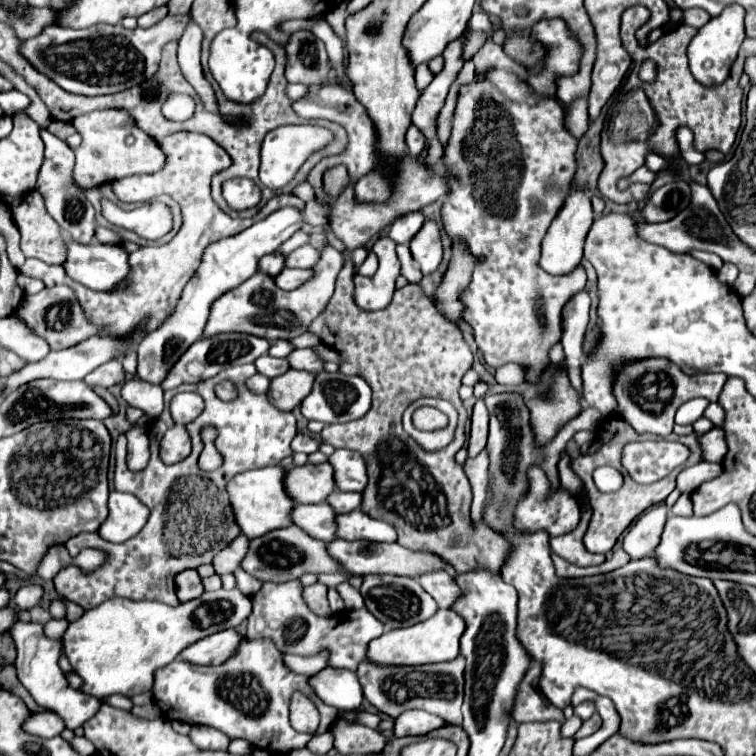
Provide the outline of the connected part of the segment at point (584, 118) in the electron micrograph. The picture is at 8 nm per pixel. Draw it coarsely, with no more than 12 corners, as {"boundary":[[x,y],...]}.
{"boundary":[[586,99],[570,103],[566,127],[574,137],[586,135],[590,121]]}

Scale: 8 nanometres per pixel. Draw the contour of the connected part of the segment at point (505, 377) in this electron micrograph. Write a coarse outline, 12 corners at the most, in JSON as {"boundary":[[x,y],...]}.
{"boundary":[[516,363],[498,367],[494,377],[502,385],[524,383],[524,369]]}

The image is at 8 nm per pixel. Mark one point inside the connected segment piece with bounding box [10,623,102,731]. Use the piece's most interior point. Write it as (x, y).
(37, 662)

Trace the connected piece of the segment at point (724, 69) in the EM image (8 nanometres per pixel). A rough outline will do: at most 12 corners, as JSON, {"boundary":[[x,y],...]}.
{"boundary":[[726,7],[688,45],[690,73],[724,83],[738,57],[744,9]]}

